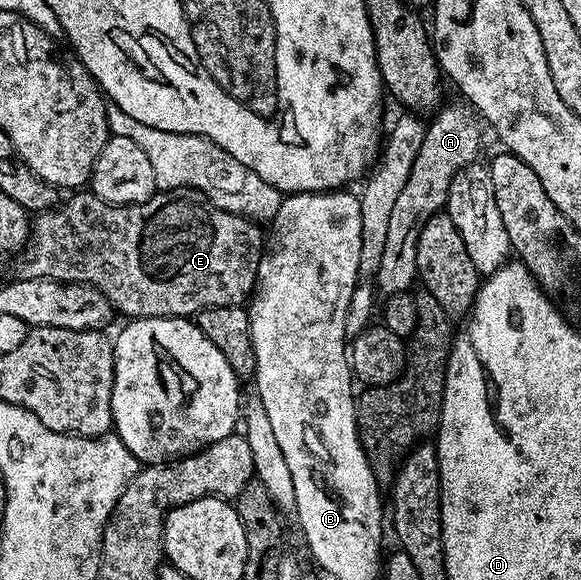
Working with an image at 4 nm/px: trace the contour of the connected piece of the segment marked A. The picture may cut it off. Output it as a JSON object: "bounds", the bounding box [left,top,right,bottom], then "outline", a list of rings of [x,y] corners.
{"bounds":[374,102,481,296],"outline":[[[463,102],[460,103],[452,103],[449,107],[441,106],[431,116],[432,123],[430,119],[425,126],[422,149],[418,149],[418,157],[414,157],[410,177],[406,177],[406,186],[394,201],[394,210],[390,213],[390,226],[386,232],[386,249],[382,249],[380,264],[374,276],[375,286],[381,296],[407,292],[408,286],[417,282],[418,233],[422,233],[422,225],[426,225],[431,215],[439,215],[445,210],[454,173],[458,173],[458,169],[466,165],[477,162],[481,124],[475,110]]]}

